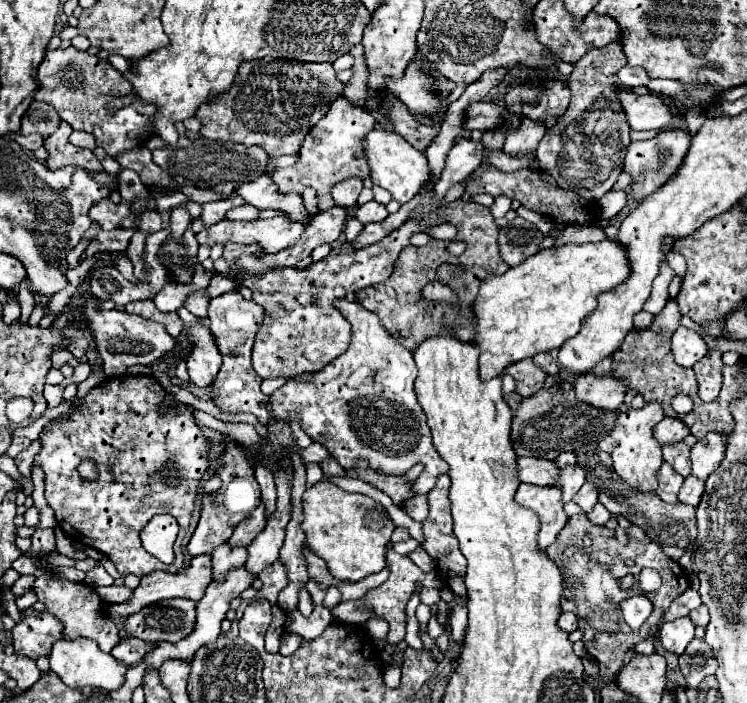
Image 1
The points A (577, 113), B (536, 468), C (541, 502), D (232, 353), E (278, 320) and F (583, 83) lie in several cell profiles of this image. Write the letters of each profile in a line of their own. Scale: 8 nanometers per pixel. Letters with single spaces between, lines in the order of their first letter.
A F
B
C
D
E

